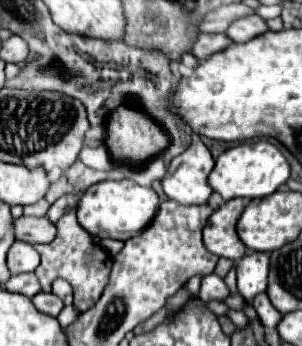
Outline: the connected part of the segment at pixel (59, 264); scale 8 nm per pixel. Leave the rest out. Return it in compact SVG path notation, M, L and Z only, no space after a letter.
M75 210L67 212L59 222L57 222L57 236L53 242L49 244L35 244L35 250L41 254L41 264L37 266L35 274L41 282L43 292L51 292L51 284L55 278L63 278L73 286L73 296L75 296L75 308L79 312L89 310L101 296L107 280L109 280L109 272L111 272L111 256L93 242L91 234L85 232L75 216Z

